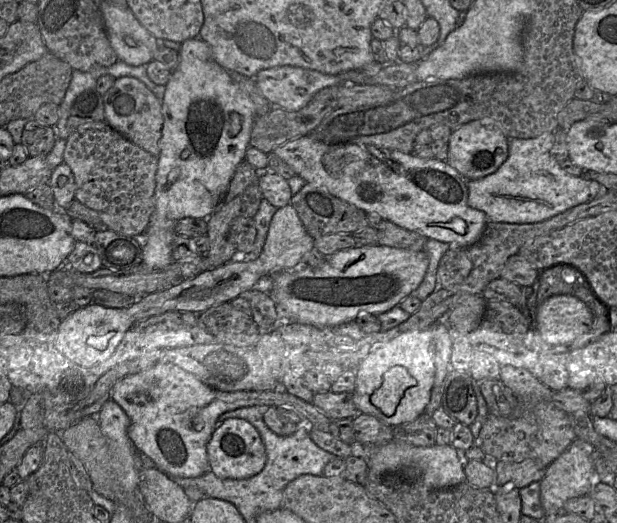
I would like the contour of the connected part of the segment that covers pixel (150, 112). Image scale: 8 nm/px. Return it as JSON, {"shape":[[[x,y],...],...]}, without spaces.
{"shape":[[[133,77],[117,78],[103,96],[105,121],[122,136],[154,156],[160,152],[163,114],[160,100],[140,80]]]}

